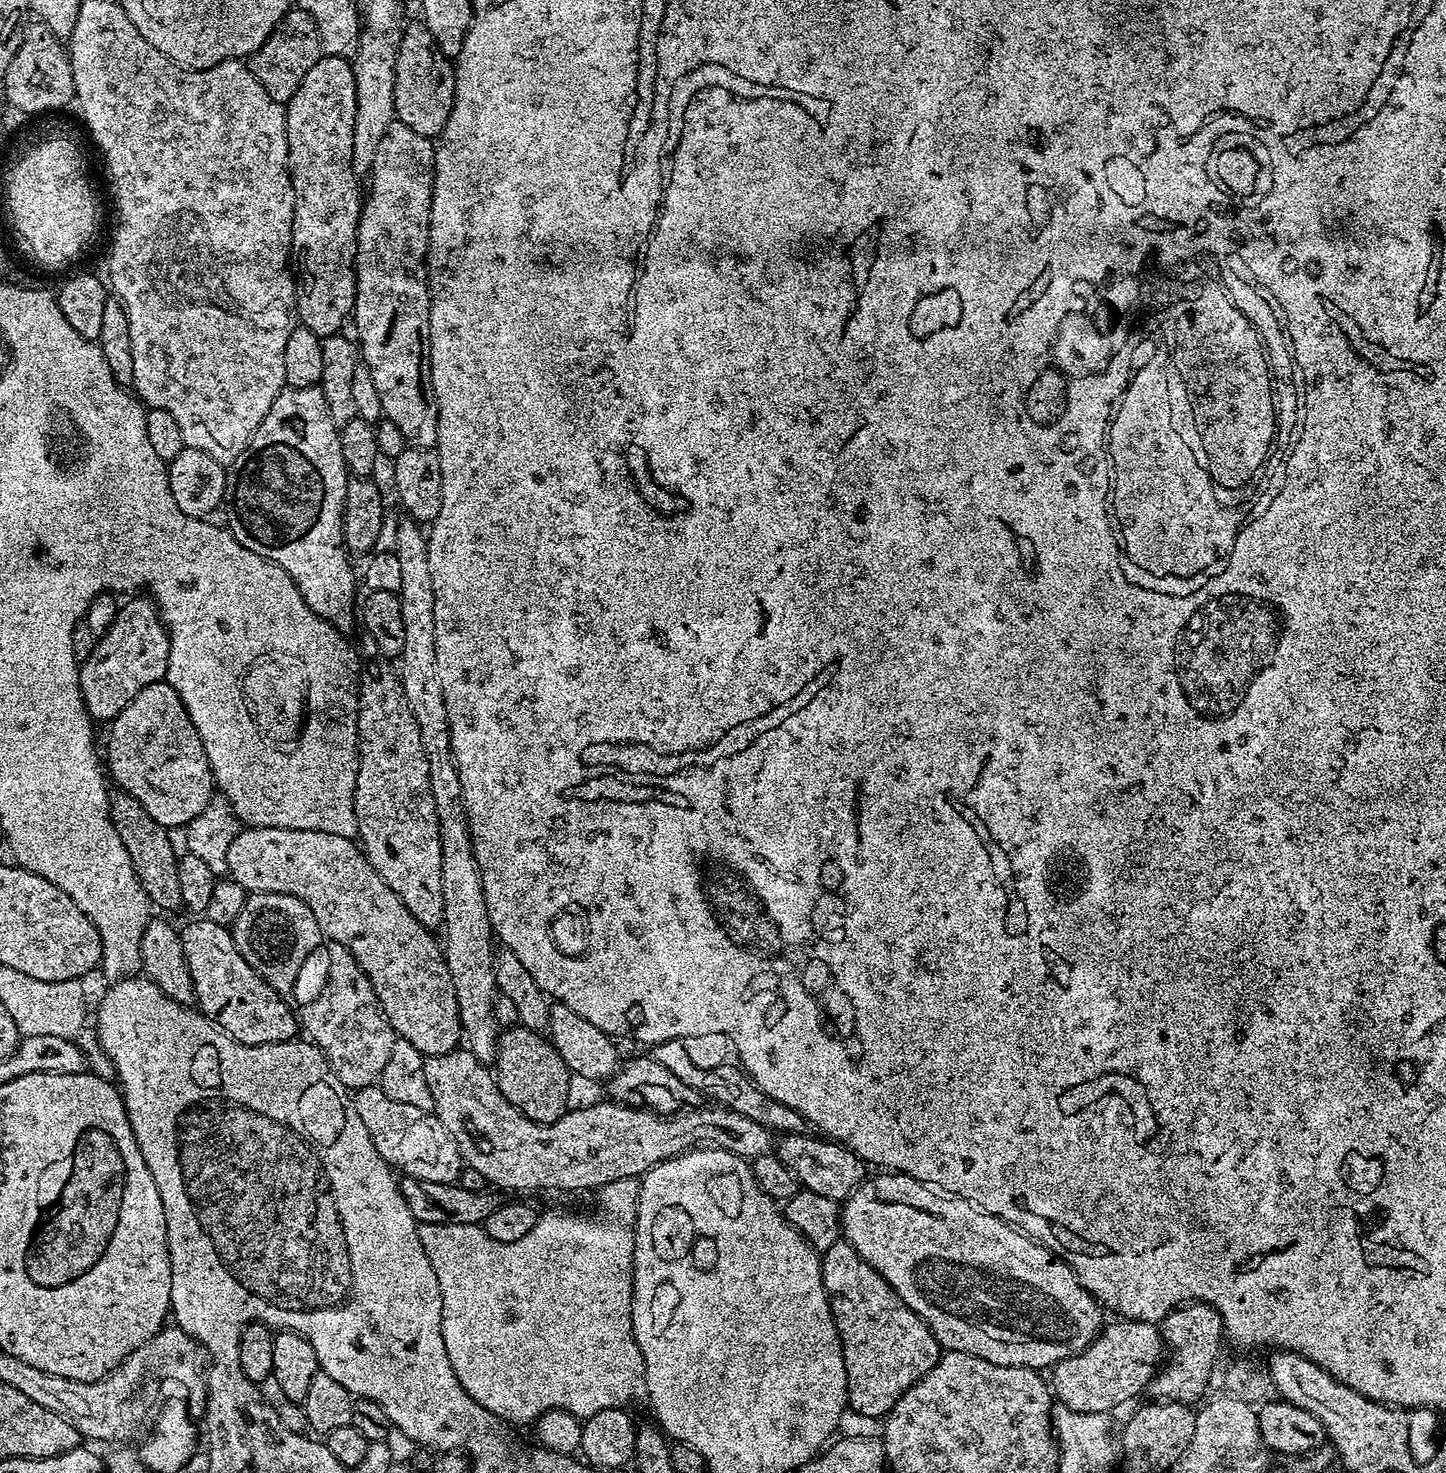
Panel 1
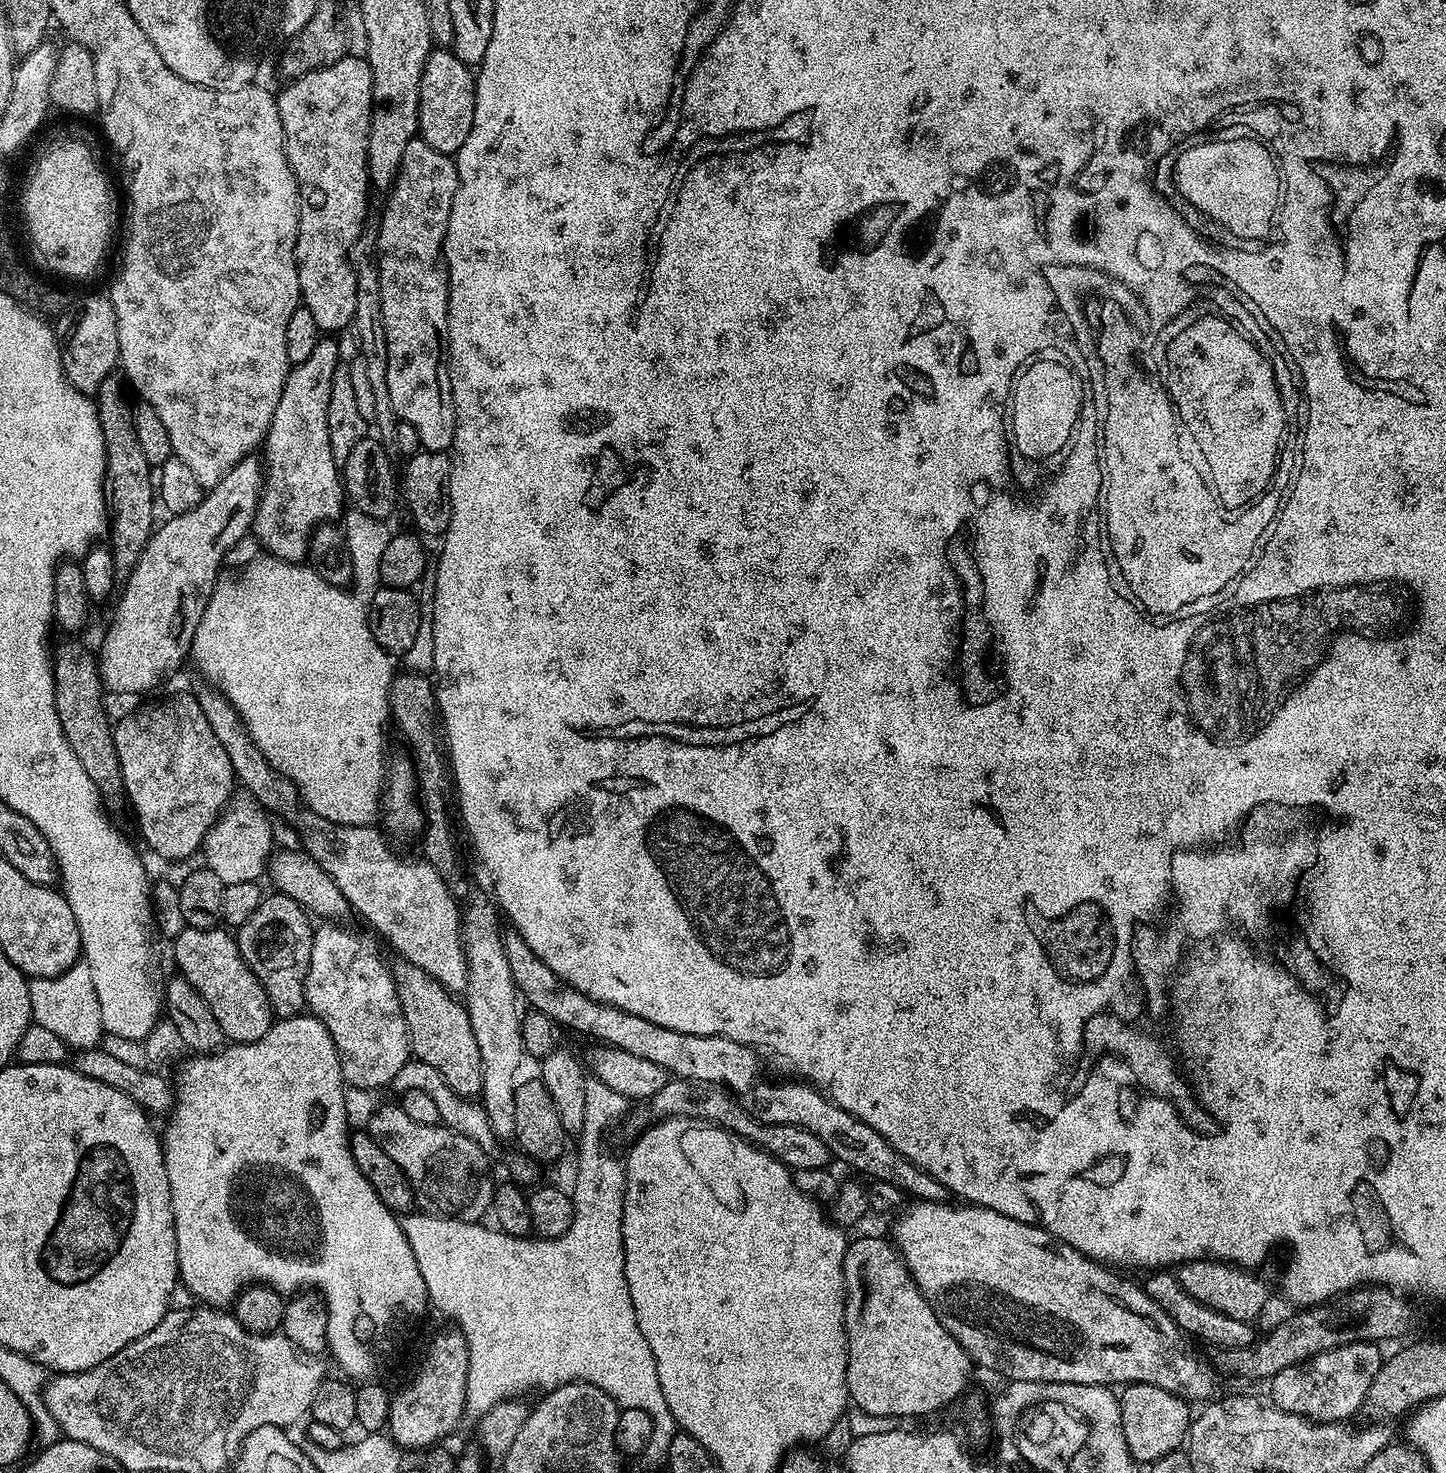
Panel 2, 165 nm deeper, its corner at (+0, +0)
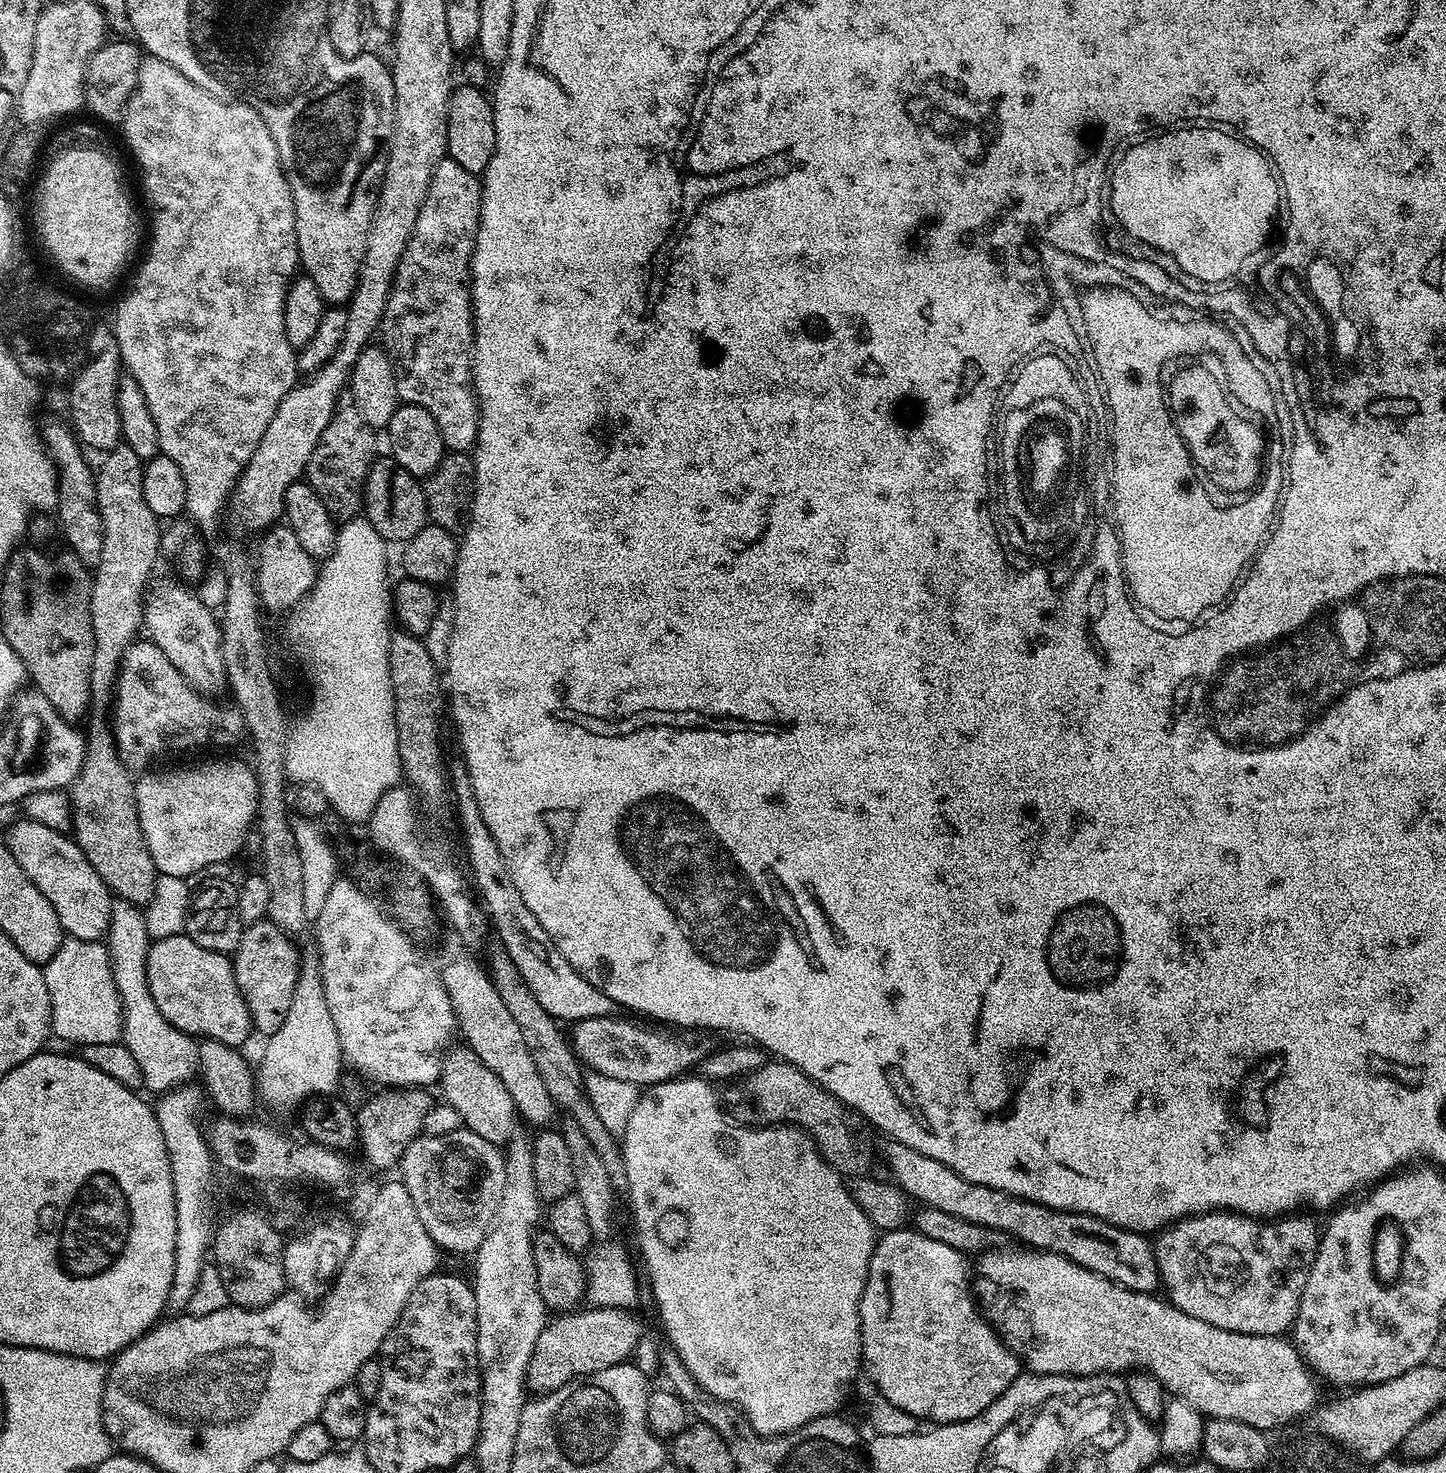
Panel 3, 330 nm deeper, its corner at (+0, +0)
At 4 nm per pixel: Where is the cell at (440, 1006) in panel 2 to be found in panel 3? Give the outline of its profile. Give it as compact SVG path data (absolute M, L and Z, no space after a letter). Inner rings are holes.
M459 1046L452 1053L443 1057L440 1066L438 1088L444 1091L443 1103L454 1106L458 1110L463 1127L469 1132L478 1134L478 1138L486 1138L486 1142L497 1146L507 1145L517 1131L518 1117L516 1107L506 1094L506 1086L479 1058L472 1053L471 1048Z

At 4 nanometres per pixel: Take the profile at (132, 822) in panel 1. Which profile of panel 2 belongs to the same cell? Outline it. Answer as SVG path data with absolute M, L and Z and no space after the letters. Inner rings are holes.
M68 638L65 644L55 645L54 659L52 662L52 673L56 683L56 709L58 710L58 722L62 722L62 734L66 734L66 742L70 742L70 750L74 750L78 762L82 762L82 770L90 774L90 782L100 792L101 801L105 809L125 807L126 796L124 793L124 779L118 762L118 754L114 746L112 730L113 721L108 721L108 712L104 709L104 696L106 689L104 681L100 679L100 665L95 651L92 652L84 644L79 644L78 639Z

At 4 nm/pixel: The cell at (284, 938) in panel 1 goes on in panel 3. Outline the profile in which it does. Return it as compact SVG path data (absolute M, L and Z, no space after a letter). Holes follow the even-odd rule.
M265 918L258 921L257 924L249 924L245 927L240 945L237 946L234 953L232 968L236 971L238 990L250 1010L253 1029L257 1033L261 1032L261 1037L264 1038L273 1036L282 1026L282 1022L286 1022L286 1014L290 1014L290 1002L294 999L294 986L300 977L300 958L302 955L298 944L296 948L296 944L292 940L295 939L289 933Z

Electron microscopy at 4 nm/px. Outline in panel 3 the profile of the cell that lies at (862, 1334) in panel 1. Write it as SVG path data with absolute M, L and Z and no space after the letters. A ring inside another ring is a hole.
M905 1226L902 1228L893 1228L891 1230L885 1231L883 1235L879 1237L876 1241L876 1249L872 1251L872 1257L870 1258L870 1270L868 1271L868 1277L864 1283L864 1289L862 1290L862 1298L860 1299L860 1359L862 1361L862 1372L863 1375L868 1375L872 1379L872 1384L876 1387L875 1391L886 1398L886 1402L890 1402L894 1406L898 1406L898 1410L906 1410L906 1414L914 1414L917 1421L924 1422L924 1420L929 1420L927 1423L929 1425L935 1426L938 1424L953 1424L954 1422L962 1422L963 1420L969 1420L974 1418L978 1414L982 1414L982 1410L986 1410L986 1406L990 1406L990 1402L994 1402L997 1398L1005 1392L1010 1385L1012 1385L1017 1376L1021 1375L1022 1372L1022 1361L1019 1356L1016 1356L1010 1351L997 1336L996 1332L988 1325L988 1321L983 1319L980 1315L979 1307L973 1299L974 1288L970 1283L970 1276L968 1280L968 1268L970 1272L970 1260L968 1264L969 1257L965 1253L954 1250L954 1246L945 1246L942 1242L934 1242L934 1238L926 1238L926 1234L917 1232L911 1227Z

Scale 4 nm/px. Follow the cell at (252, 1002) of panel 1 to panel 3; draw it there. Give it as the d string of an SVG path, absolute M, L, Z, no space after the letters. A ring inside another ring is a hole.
M187 934L151 941L146 958L146 982L150 986L150 998L154 998L154 1006L162 1010L162 1018L187 1036L217 1040L231 1048L240 1048L247 1042L248 1035L253 1035L250 1010L238 990L232 960L223 952L198 946L198 942L191 940Z

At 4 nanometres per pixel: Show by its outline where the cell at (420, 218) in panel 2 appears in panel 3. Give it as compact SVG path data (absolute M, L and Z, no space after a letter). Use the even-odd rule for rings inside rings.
M442 159L432 171L430 184L412 227L402 258L392 276L392 289L384 307L383 347L402 373L396 377L401 401L422 406L438 422L442 442L449 452L471 453L476 447L480 410L472 382L472 290L470 265L476 230L480 225L480 190L477 173L462 170L458 162Z

